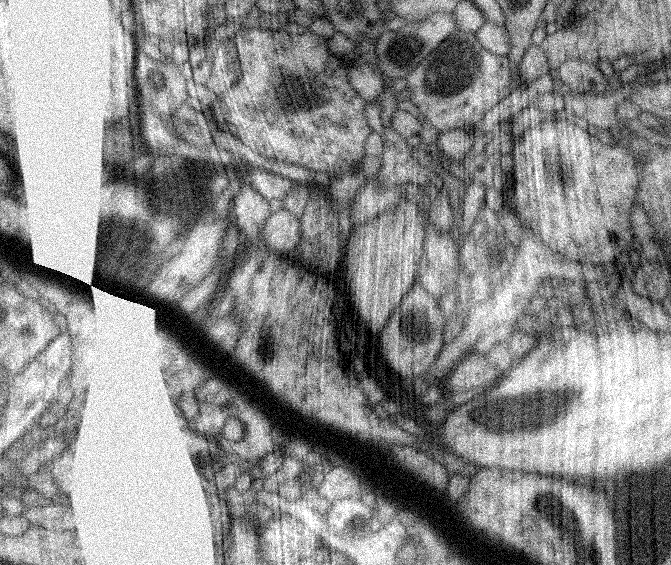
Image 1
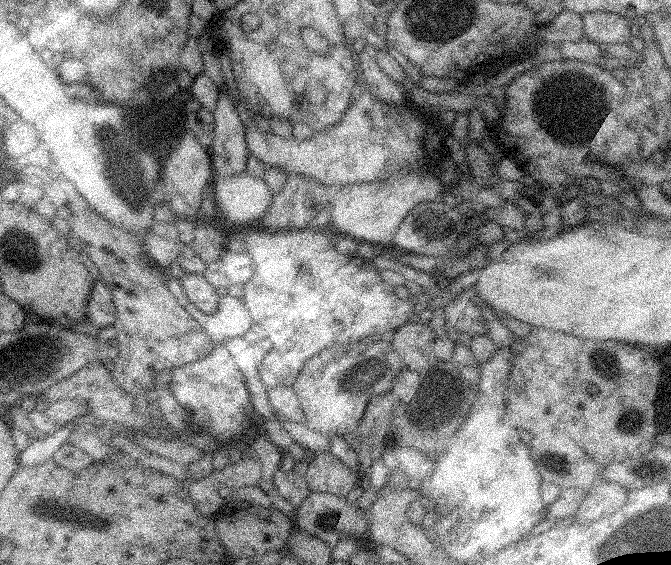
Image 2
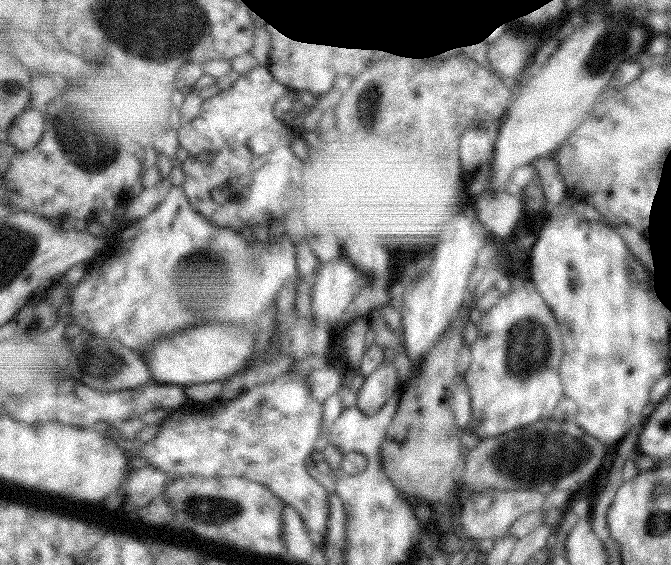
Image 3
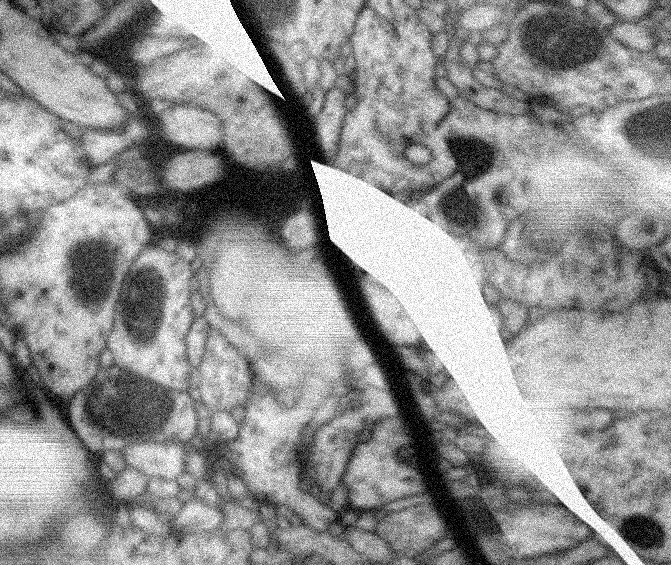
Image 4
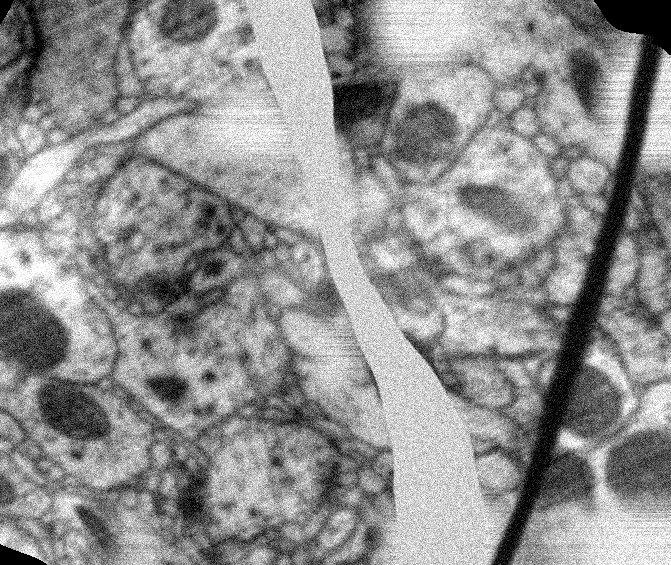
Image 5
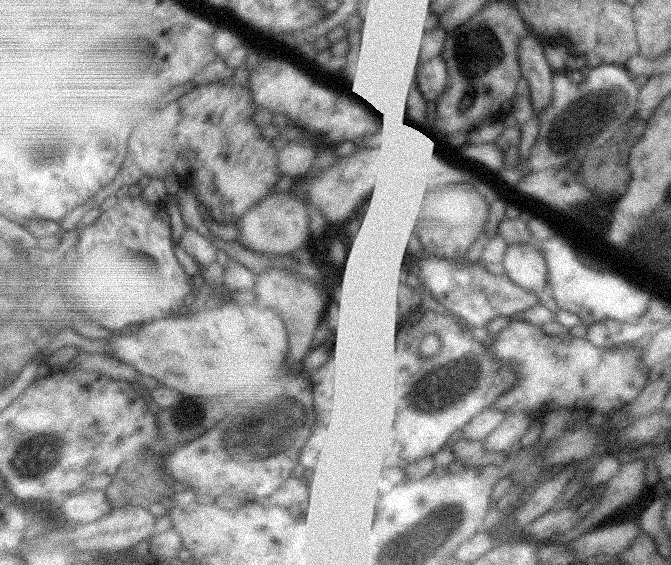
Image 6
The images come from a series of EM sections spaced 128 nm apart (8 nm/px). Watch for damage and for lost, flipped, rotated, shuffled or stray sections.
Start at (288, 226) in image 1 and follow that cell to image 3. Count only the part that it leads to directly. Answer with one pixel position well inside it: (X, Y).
(332, 291)

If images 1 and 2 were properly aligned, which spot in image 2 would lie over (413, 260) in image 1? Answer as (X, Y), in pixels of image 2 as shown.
(421, 189)

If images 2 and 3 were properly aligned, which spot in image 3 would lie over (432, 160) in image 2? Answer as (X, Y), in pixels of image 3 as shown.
(114, 295)

